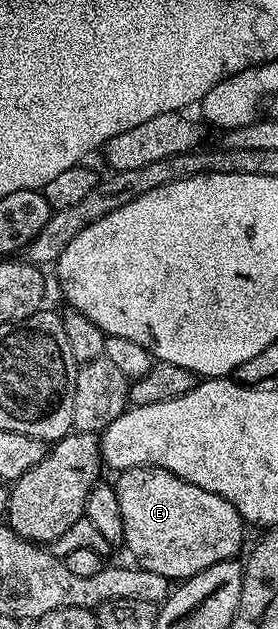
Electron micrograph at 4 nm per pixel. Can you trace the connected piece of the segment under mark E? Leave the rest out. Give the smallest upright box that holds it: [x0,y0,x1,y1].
[116,468,247,582]

